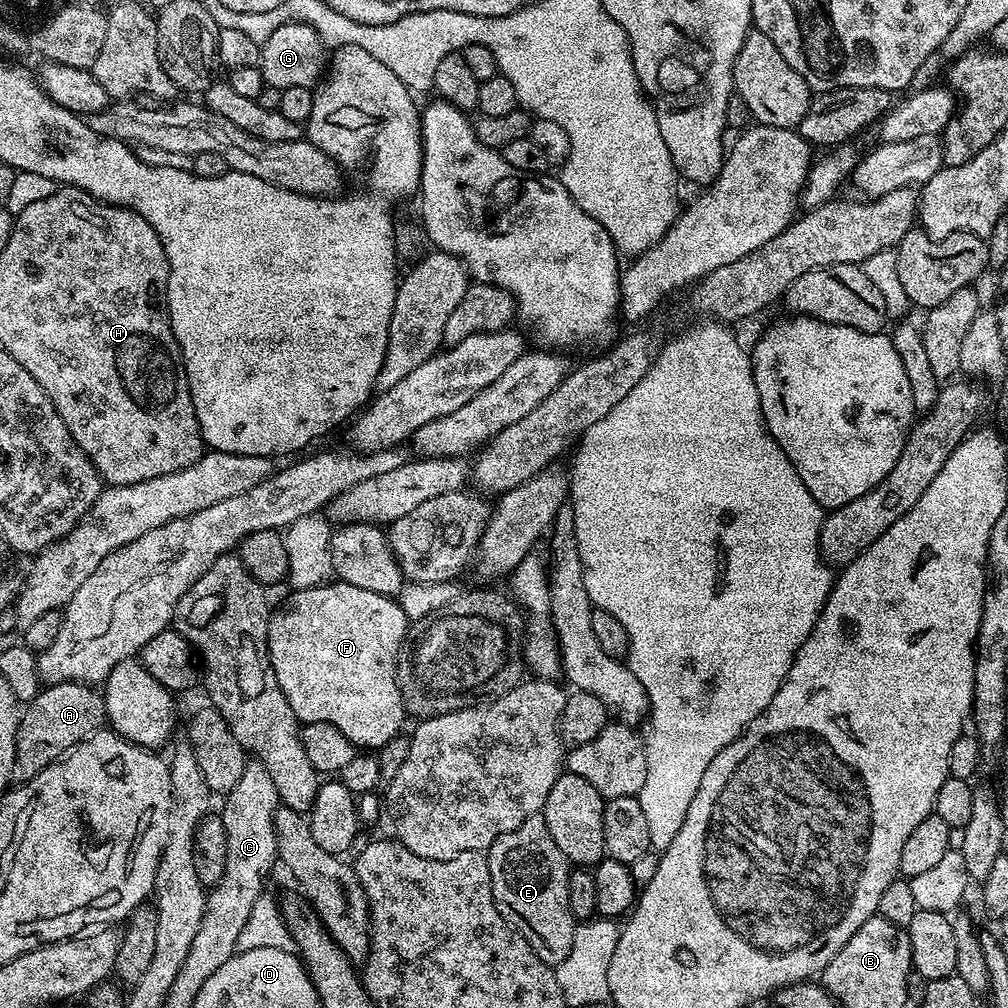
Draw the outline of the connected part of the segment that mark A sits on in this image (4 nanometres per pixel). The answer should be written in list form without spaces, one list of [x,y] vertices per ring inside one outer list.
[[[62,682],[41,687],[36,697],[27,701],[20,718],[14,750],[13,781],[34,778],[46,770],[46,766],[71,752],[77,744],[95,737],[99,733],[96,731],[100,727],[103,729],[105,724],[104,698],[93,685]]]

